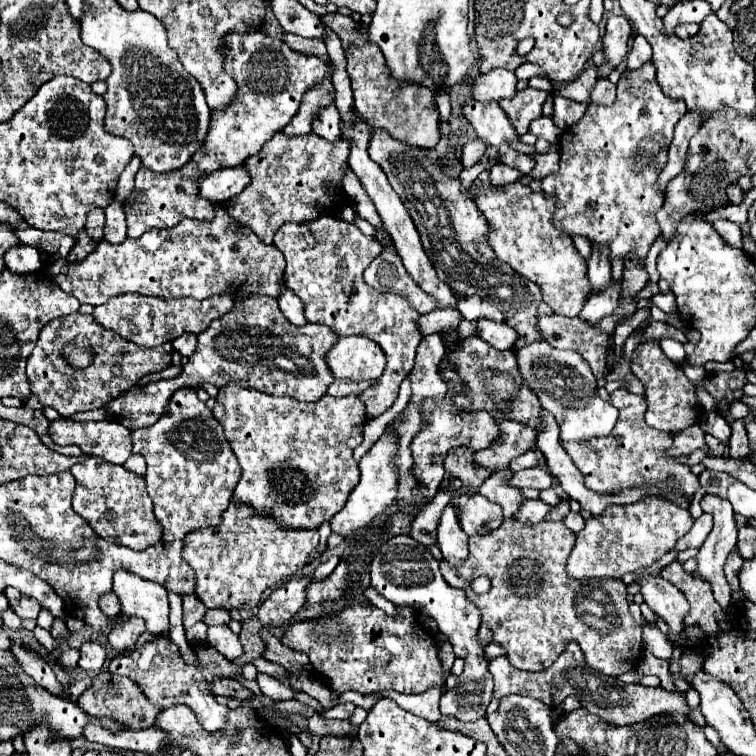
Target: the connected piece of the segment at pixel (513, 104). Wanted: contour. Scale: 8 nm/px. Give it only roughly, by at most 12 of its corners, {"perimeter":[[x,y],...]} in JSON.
{"perimeter":[[527,87],[499,105],[519,135],[541,117],[549,93]]}

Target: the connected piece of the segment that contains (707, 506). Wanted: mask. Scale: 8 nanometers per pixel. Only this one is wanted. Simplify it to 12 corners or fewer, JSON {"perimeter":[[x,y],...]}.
{"perimeter":[[713,495],[701,499],[715,527],[695,559],[729,609],[731,589],[723,565],[737,543],[733,507]]}

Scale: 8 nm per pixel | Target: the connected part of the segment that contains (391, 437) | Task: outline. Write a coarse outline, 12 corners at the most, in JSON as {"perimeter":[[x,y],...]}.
{"perimeter":[[397,433],[359,461],[359,485],[331,519],[345,537],[369,525],[397,495]]}

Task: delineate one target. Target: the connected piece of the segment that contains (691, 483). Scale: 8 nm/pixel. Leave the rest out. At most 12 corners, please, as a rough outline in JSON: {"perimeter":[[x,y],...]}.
{"perimeter":[[611,393],[609,437],[565,445],[595,493],[675,477],[693,495],[699,477],[665,455],[673,439],[649,429],[645,397]]}

